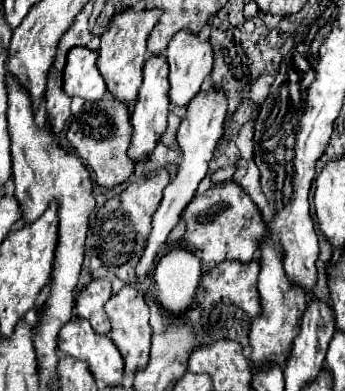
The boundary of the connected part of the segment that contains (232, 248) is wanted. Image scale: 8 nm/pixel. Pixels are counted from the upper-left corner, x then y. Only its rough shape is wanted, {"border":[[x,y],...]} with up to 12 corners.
{"border":[[217,183],[185,209],[203,263],[247,263],[267,239],[259,207]]}

